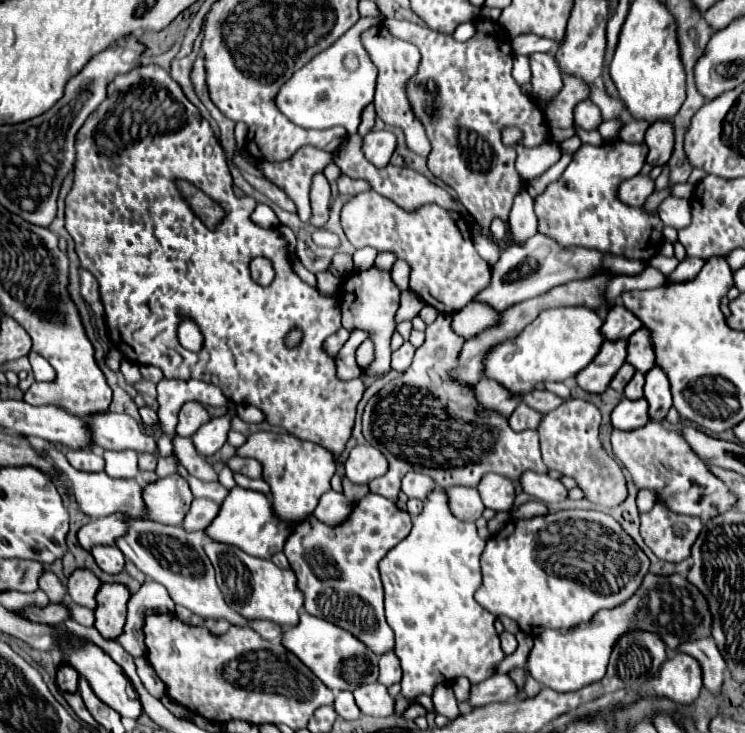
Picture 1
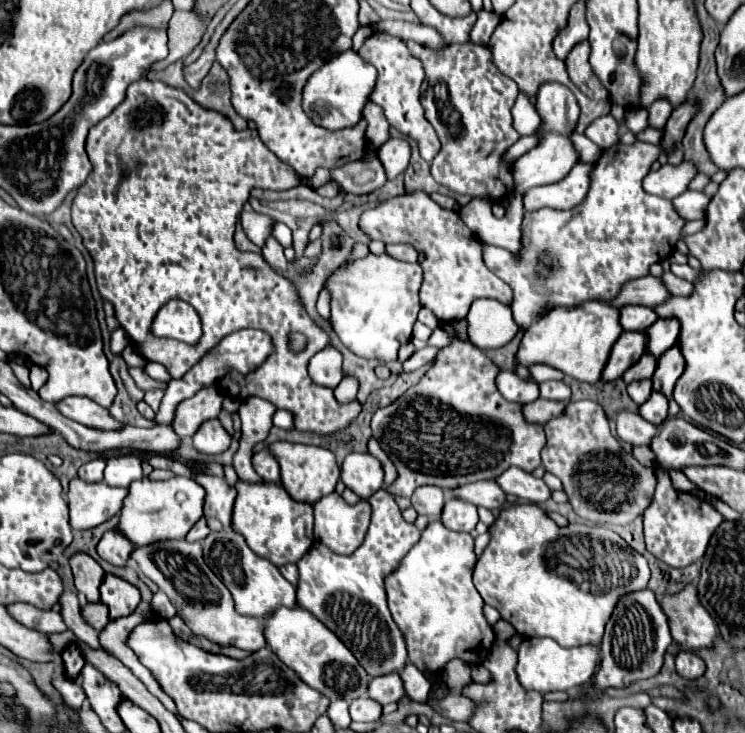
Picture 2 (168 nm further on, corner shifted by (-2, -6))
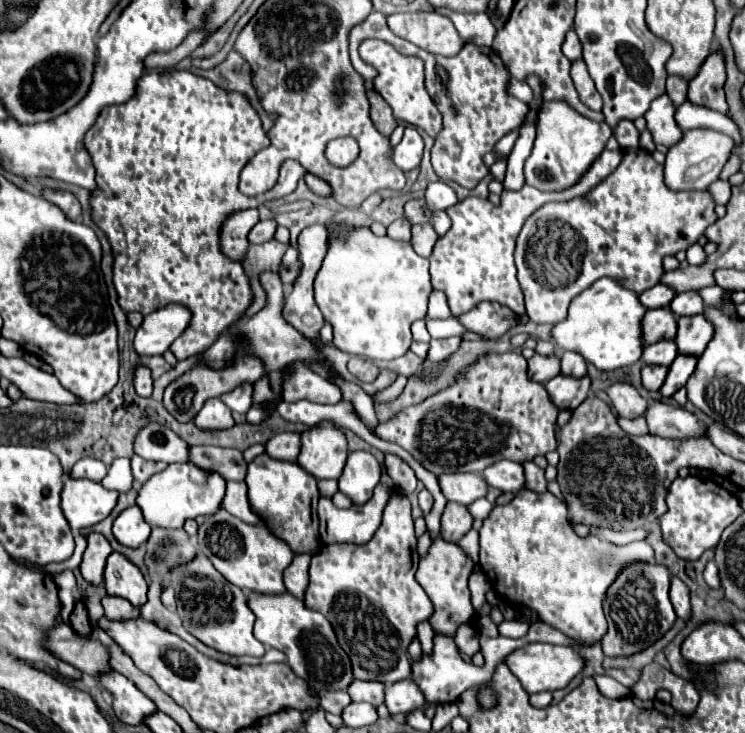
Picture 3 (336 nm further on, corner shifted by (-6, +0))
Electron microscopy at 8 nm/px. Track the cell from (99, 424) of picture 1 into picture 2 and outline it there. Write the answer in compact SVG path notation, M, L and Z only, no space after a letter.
M72 396L72 398L64 398L64 402L56 402L54 406L60 410L60 414L64 414L66 418L76 420L84 426L100 428L100 430L118 430L120 428L120 422L114 420L106 408L98 406L90 398Z

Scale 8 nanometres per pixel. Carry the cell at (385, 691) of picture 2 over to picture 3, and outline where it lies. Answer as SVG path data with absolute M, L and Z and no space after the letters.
M354 680L352 688L348 688L348 694L352 696L354 702L370 702L372 706L384 704L384 692L386 684L370 680Z

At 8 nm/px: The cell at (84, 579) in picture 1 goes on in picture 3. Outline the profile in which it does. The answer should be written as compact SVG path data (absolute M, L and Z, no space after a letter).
M88 534L86 540L88 540L88 546L84 550L80 572L86 582L90 582L92 586L100 586L104 564L106 564L106 558L110 556L112 548L102 534Z

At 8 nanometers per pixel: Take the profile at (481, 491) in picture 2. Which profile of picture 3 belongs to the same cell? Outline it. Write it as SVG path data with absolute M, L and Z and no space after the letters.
M448 474L440 476L440 488L446 500L472 504L478 498L486 498L488 484L482 474Z

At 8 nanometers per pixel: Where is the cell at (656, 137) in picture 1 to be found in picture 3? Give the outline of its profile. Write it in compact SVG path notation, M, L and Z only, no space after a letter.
M712 52L688 84L688 102L728 114L728 104L722 90L724 80L724 60L720 60L720 52Z

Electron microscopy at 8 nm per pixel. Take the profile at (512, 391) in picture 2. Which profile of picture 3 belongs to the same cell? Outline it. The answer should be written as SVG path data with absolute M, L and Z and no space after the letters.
M534 354L528 360L528 376L530 376L530 380L534 380L538 384L552 380L554 376L558 376L558 372L560 372L560 358L558 356L544 358L544 356Z

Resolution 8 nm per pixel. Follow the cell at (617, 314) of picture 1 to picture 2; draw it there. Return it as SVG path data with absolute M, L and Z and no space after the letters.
M624 306L620 308L620 322L624 330L648 330L656 322L658 314L650 306Z

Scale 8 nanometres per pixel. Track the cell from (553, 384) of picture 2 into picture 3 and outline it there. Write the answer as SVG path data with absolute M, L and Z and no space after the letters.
M562 352L562 356L560 356L560 374L562 372L566 376L582 378L586 374L586 362L582 362L580 356L576 356L572 352Z

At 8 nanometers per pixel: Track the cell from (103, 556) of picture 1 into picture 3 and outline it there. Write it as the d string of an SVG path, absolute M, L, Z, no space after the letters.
M132 506L132 508L126 508L114 520L112 534L122 546L138 548L140 544L144 544L148 540L150 528L148 528L148 524L144 524L144 518L140 516L140 510L136 506Z

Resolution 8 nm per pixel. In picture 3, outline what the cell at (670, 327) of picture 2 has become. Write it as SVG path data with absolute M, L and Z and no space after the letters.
M682 292L672 300L670 310L676 316L696 316L696 314L702 314L704 302L700 300L698 292Z

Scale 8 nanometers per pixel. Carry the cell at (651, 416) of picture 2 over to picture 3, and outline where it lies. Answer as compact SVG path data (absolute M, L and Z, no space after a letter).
M676 356L676 360L670 364L666 380L664 380L662 388L660 388L660 394L664 398L670 398L676 390L680 390L686 384L688 376L696 368L696 360L698 358L694 358L694 356Z

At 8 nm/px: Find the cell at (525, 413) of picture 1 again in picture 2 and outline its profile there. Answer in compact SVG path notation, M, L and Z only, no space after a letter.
M538 398L536 402L524 404L526 420L536 422L536 424L546 424L550 418L556 418L556 416L564 414L564 410L566 410L566 402L558 402L558 400Z

